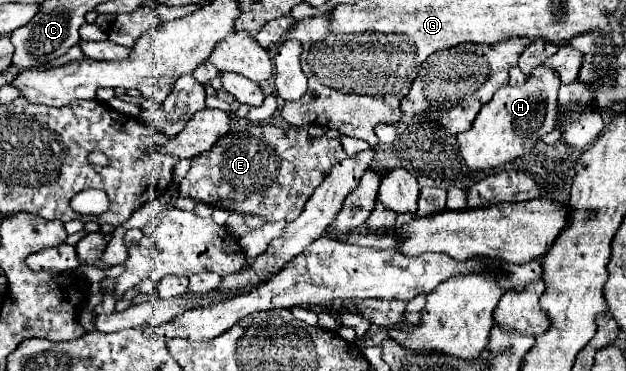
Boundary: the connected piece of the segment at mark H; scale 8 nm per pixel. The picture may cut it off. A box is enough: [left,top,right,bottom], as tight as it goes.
[458,65,558,169]

